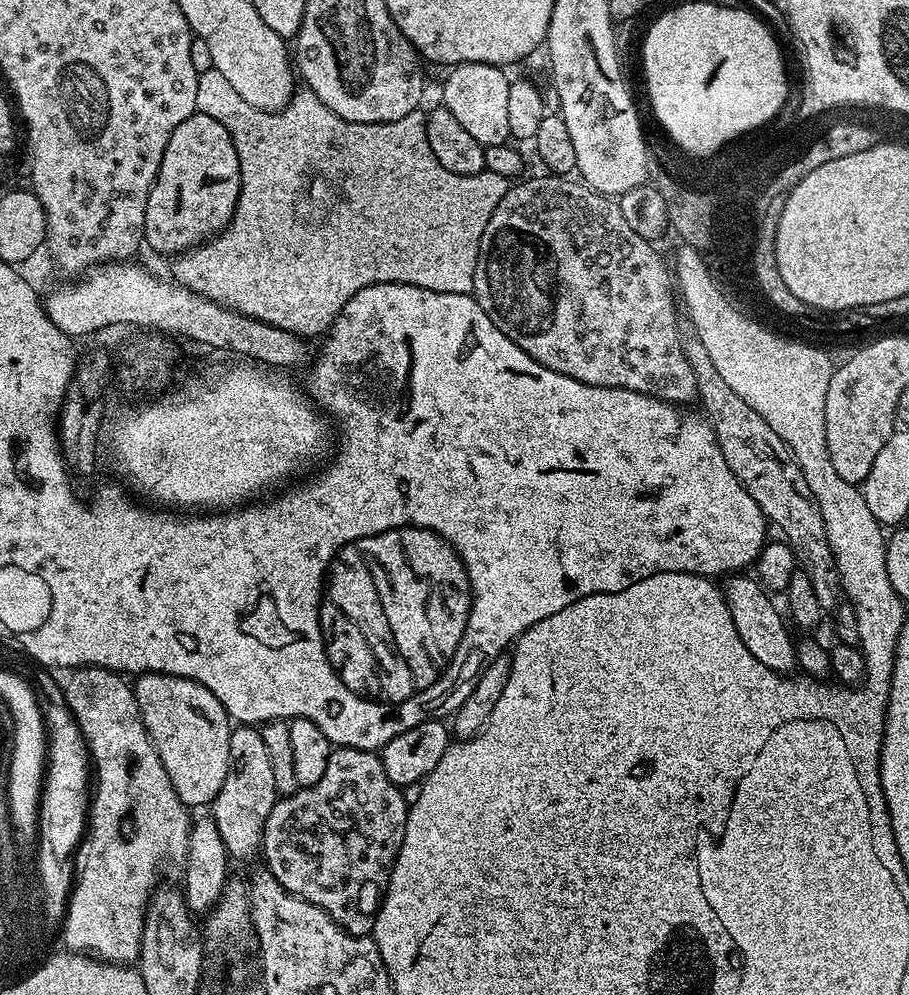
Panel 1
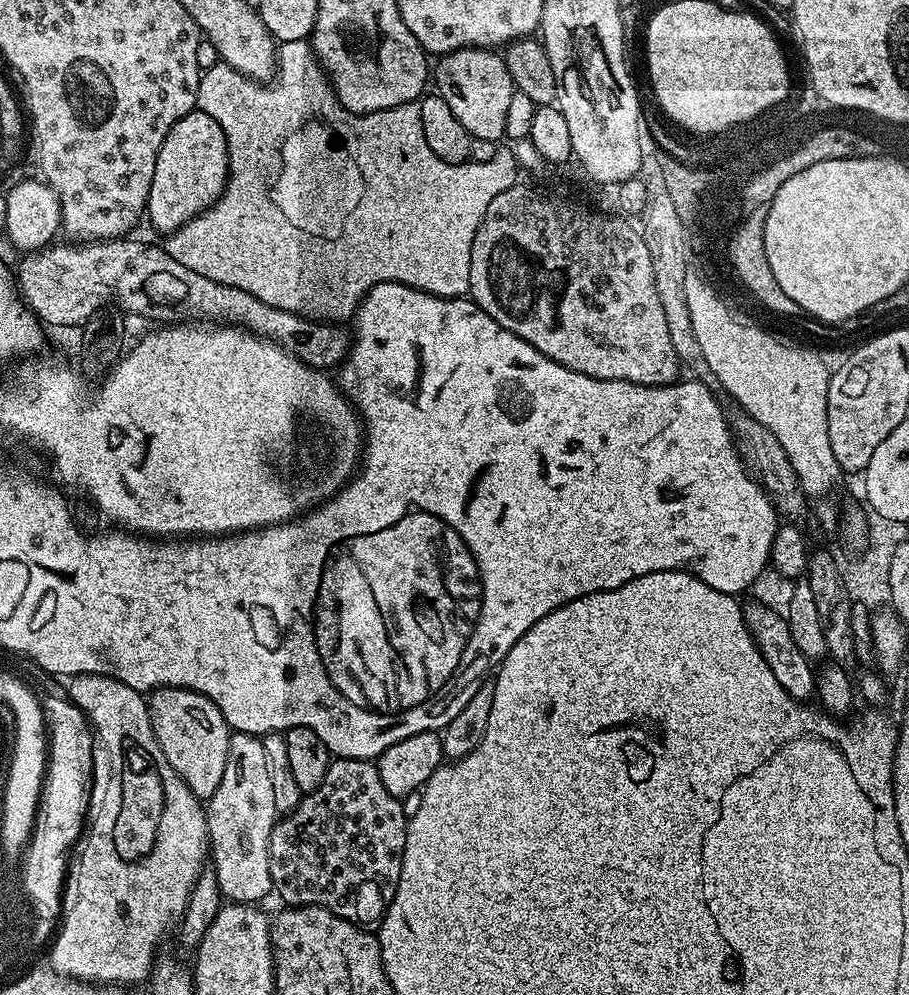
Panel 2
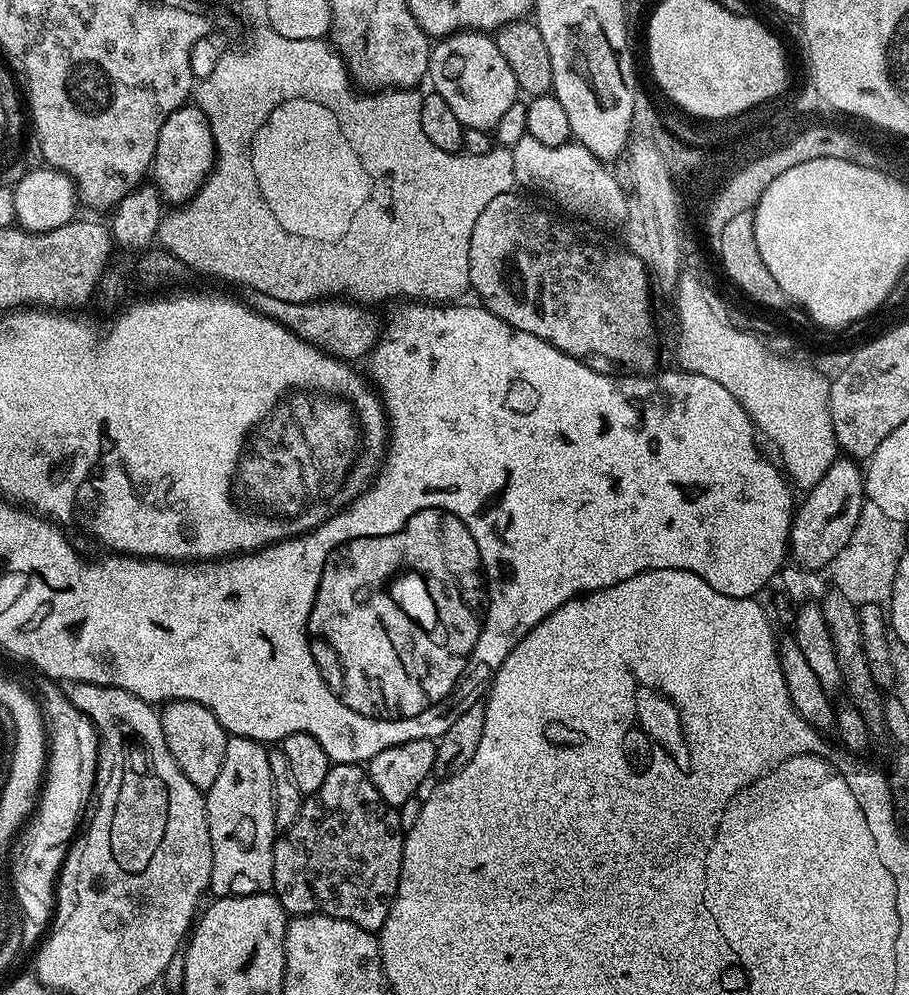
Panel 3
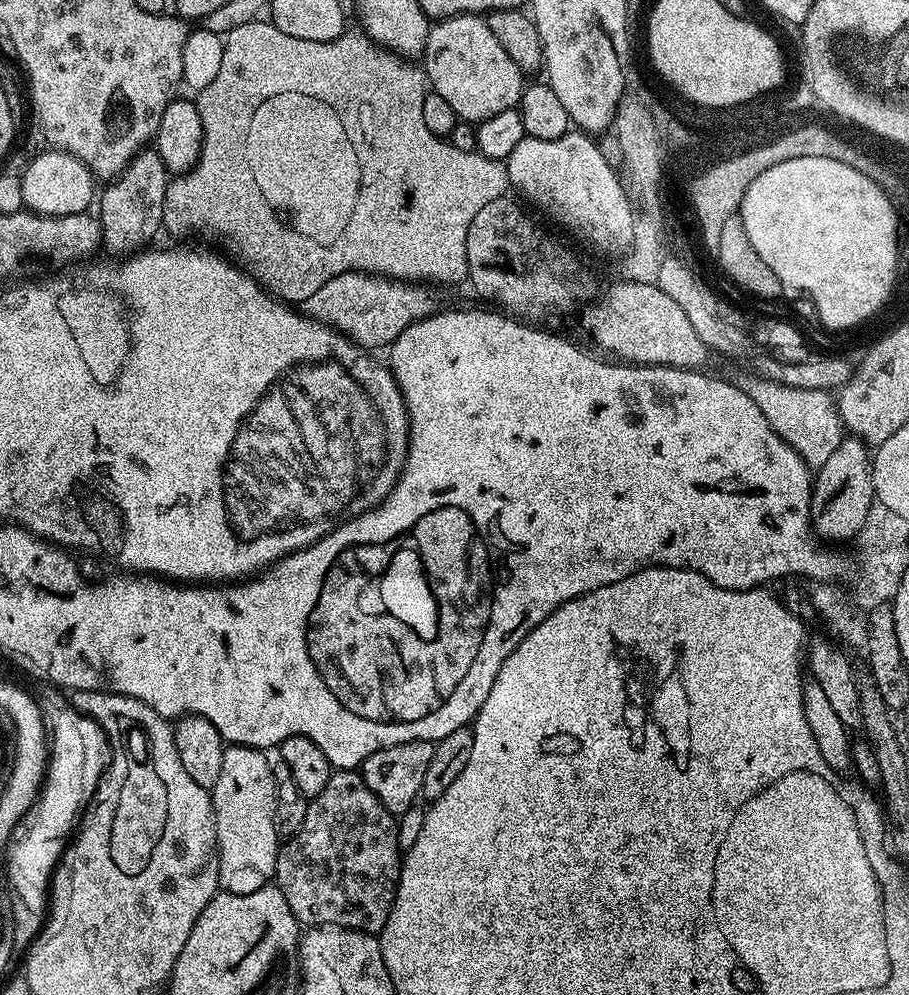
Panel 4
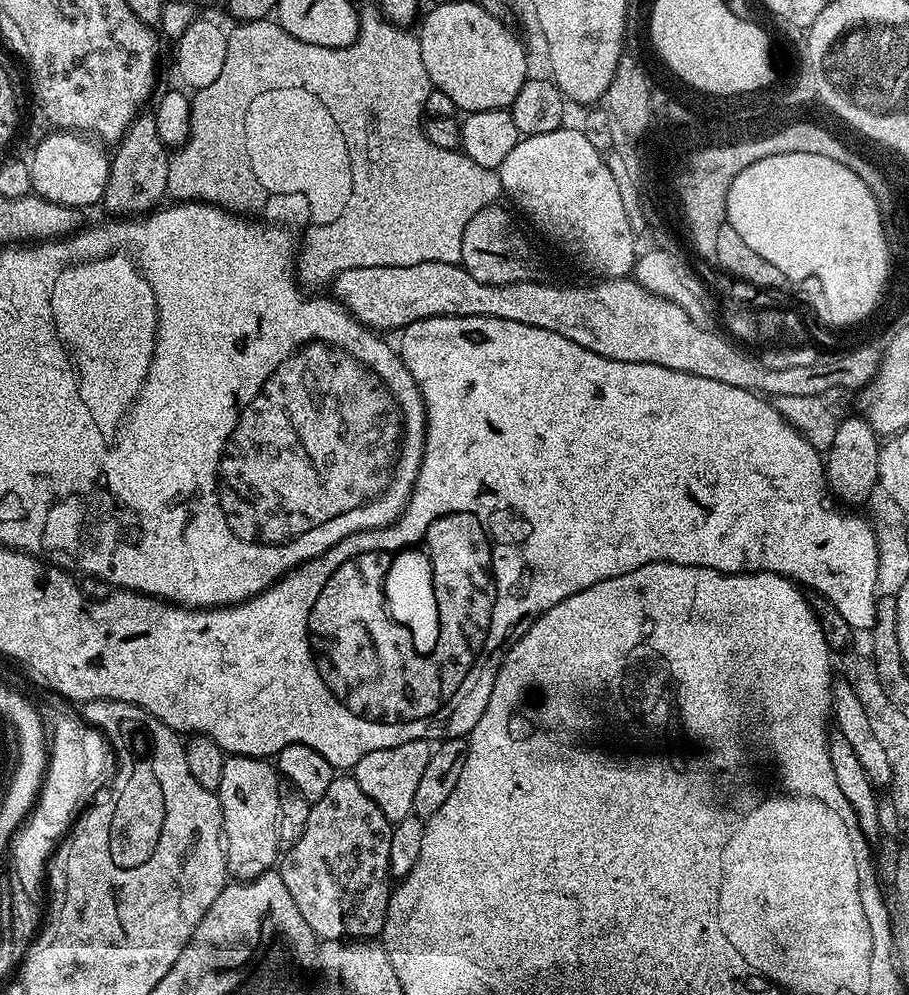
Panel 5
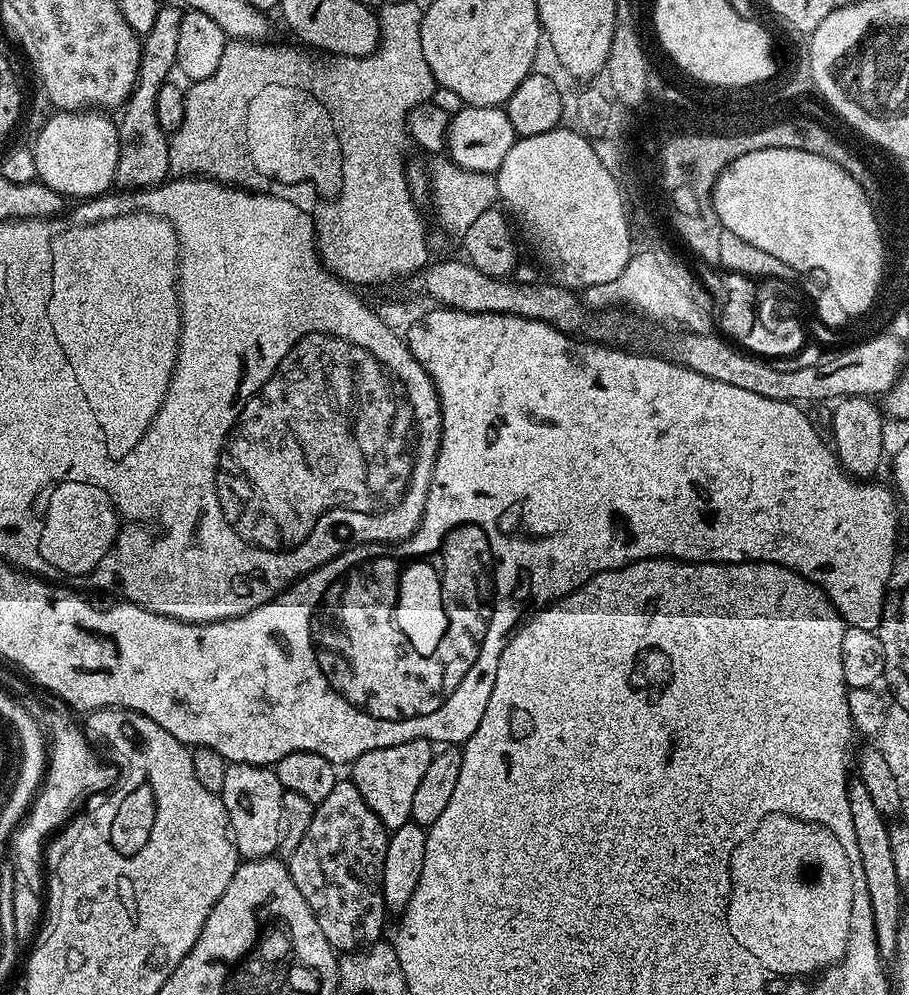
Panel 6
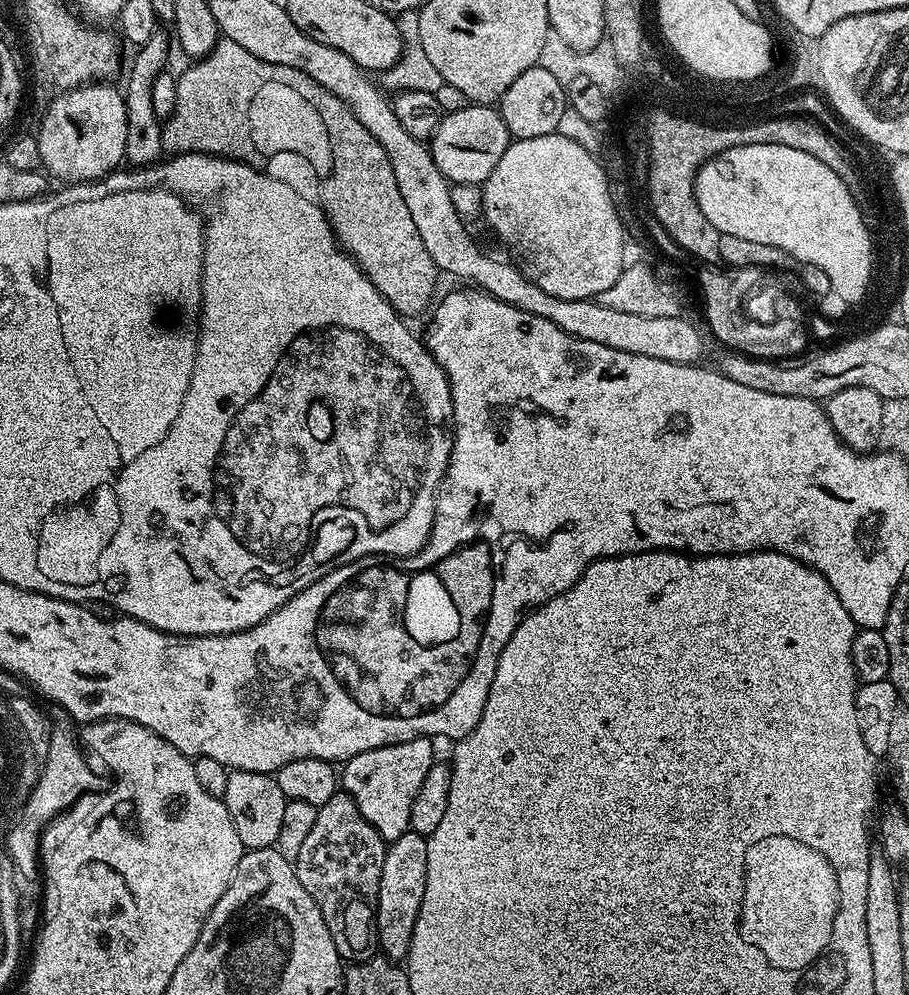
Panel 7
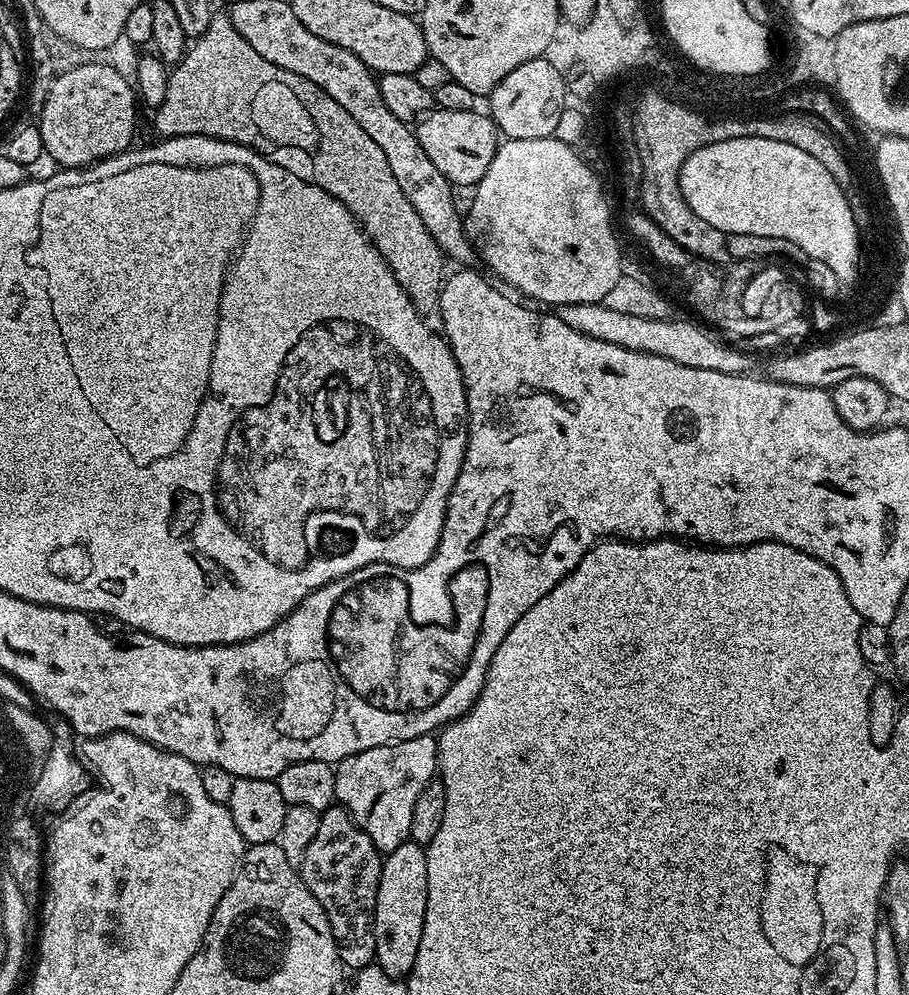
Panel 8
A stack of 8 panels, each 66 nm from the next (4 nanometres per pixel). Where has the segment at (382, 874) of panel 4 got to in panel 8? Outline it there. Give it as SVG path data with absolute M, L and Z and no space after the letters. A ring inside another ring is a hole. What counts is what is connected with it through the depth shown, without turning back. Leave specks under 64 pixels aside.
M333 806L320 813L318 830L314 834L314 839L310 842L302 862L298 865L298 871L302 882L310 890L310 894L314 894L314 898L318 898L318 902L330 922L330 930L334 934L334 942L338 946L340 962L345 969L359 970L376 959L372 915L376 909L378 882L383 865L382 853L374 846L372 839L354 823L349 812L339 806Z

